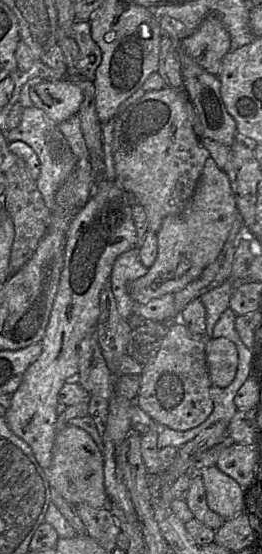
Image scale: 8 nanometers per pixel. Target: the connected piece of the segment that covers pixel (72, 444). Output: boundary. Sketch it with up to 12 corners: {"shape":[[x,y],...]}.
{"shape":[[85,430],[56,432],[44,473],[67,502],[109,506],[103,455]]}

